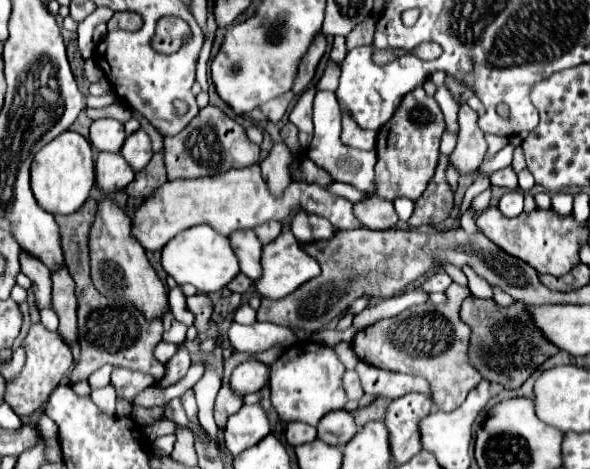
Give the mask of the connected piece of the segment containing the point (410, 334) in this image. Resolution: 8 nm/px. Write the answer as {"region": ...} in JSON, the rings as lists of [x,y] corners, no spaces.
{"region":[[[451,284],[447,294],[449,302],[443,306],[435,306],[431,302],[411,306],[397,316],[383,318],[373,326],[357,332],[351,348],[361,362],[375,368],[427,378],[437,408],[451,412],[465,402],[467,394],[479,384],[481,374],[467,360],[471,328],[467,328],[467,324],[463,324],[463,320],[459,318],[459,306],[463,298],[469,296],[469,288]]]}

